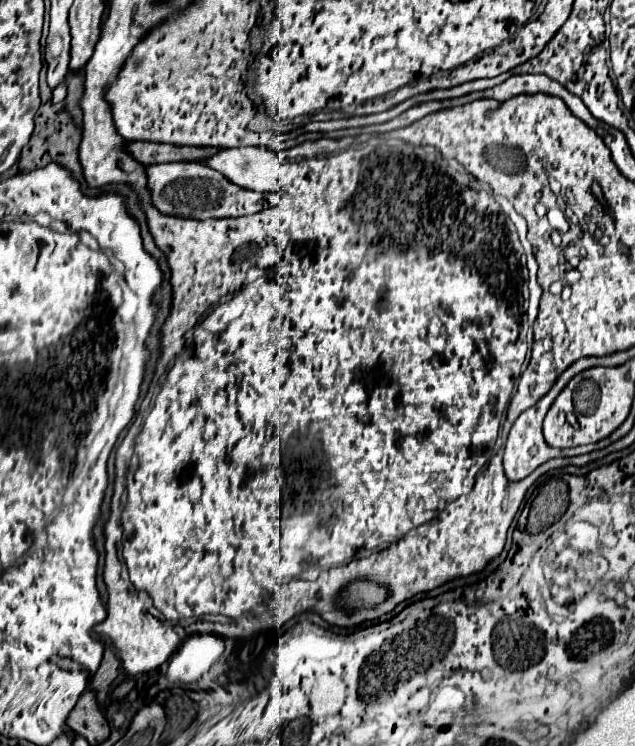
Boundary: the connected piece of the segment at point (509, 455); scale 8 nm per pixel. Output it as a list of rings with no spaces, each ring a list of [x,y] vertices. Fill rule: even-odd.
[[[559,375],[553,389],[549,389],[549,393],[545,397],[541,397],[541,401],[537,401],[533,407],[529,407],[527,411],[523,411],[517,421],[513,423],[511,431],[509,431],[509,437],[507,437],[507,443],[505,443],[505,455],[503,455],[503,467],[505,467],[505,475],[511,479],[511,481],[519,481],[523,477],[527,477],[535,467],[539,467],[541,463],[545,463],[547,459],[553,459],[553,457],[569,457],[567,451],[563,449],[553,449],[549,445],[545,445],[545,439],[543,439],[543,433],[541,433],[541,421],[549,409],[549,405],[553,403],[553,399],[557,397],[557,393],[565,387],[567,383],[563,381],[563,377]]]

